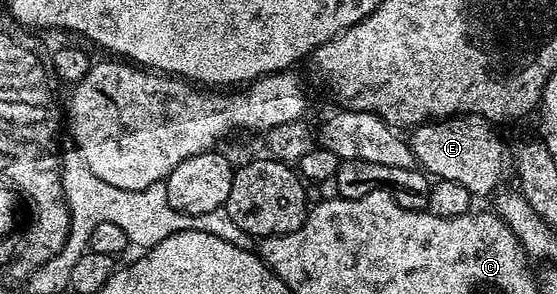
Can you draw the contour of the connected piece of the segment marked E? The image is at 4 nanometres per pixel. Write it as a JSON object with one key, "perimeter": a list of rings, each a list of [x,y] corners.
{"perimeter":[[[457,115],[411,128],[410,146],[415,162],[429,176],[458,181],[480,197],[488,191],[488,175],[496,175],[504,167],[504,147],[492,130],[493,124],[479,115]]]}

